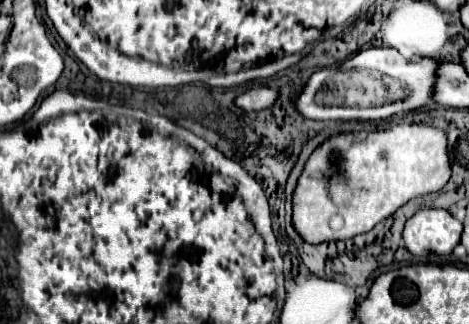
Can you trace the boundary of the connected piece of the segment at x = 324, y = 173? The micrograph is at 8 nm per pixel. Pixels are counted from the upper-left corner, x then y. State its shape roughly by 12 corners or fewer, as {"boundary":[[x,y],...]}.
{"boundary":[[429,125],[341,133],[307,161],[307,243],[371,231],[449,179]]}

